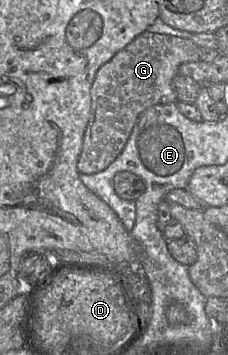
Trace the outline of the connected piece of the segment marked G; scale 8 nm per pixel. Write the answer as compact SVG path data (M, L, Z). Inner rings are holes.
M144 31L131 43L102 65L90 90L91 110L84 133L82 151L77 169L82 174L95 174L105 170L123 151L139 115L147 108L178 101L172 81L181 64L200 61L199 47L191 40L172 35Z

